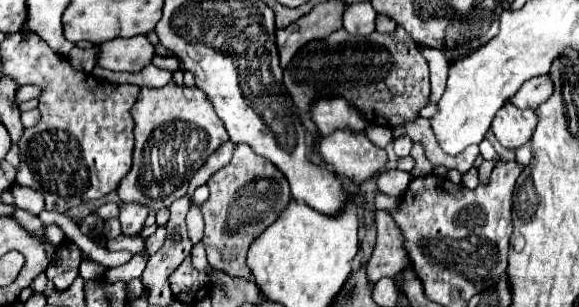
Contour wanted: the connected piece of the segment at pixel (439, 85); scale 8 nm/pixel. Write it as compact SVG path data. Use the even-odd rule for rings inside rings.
M417 43L417 47L421 49L423 57L429 63L429 71L431 71L431 95L429 95L429 103L437 103L445 91L445 81L447 81L447 71L449 71L449 63L445 59L443 53L439 53L437 49L425 47L423 43Z

